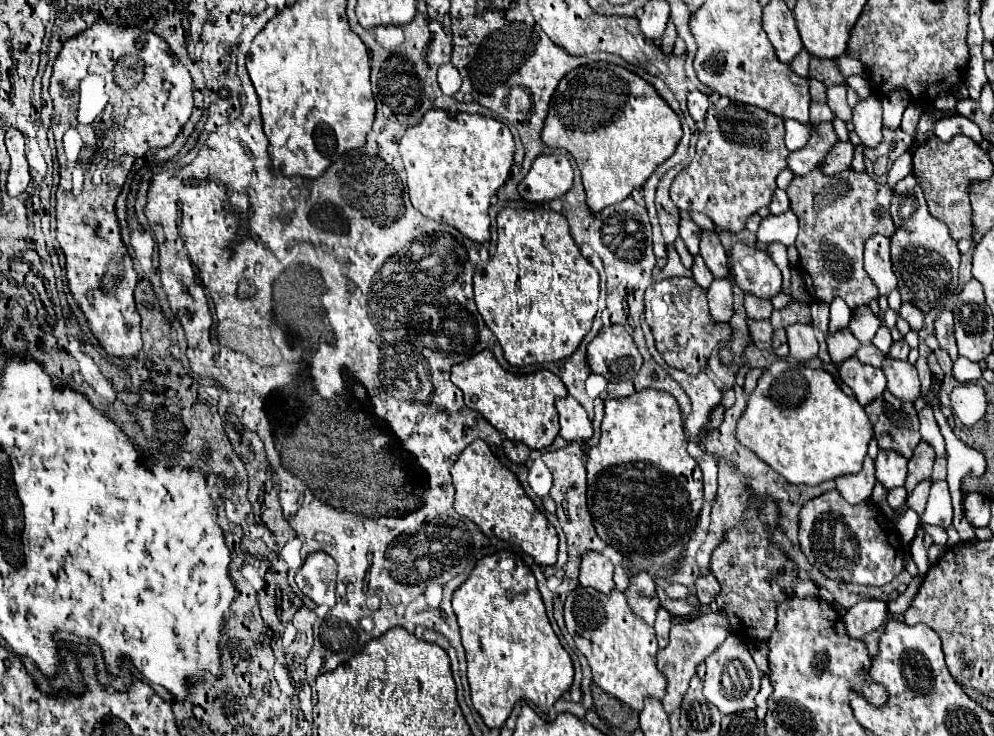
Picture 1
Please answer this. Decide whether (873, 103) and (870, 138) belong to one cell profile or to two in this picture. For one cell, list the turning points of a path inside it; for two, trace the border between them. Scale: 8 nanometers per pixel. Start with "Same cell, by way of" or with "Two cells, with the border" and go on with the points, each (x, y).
Same cell, by way of (864, 121)

